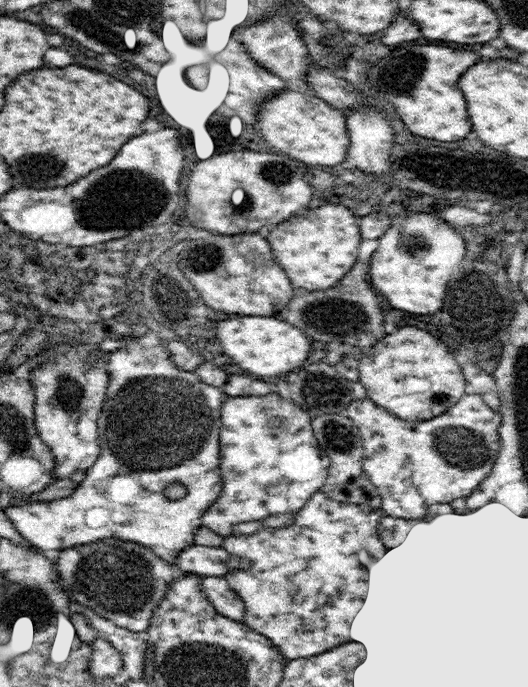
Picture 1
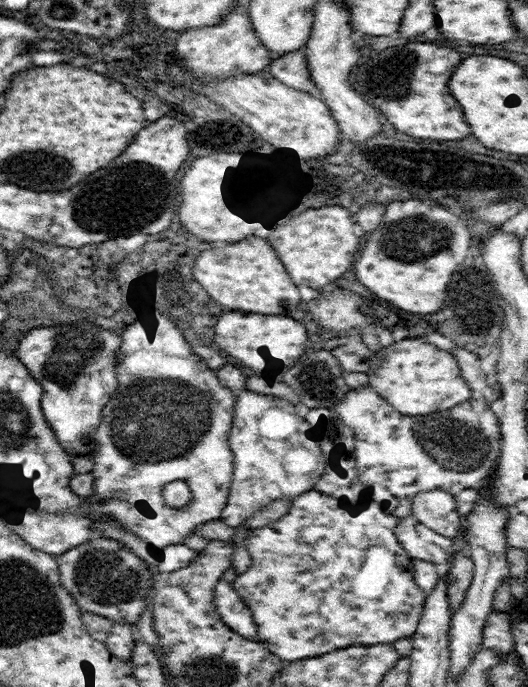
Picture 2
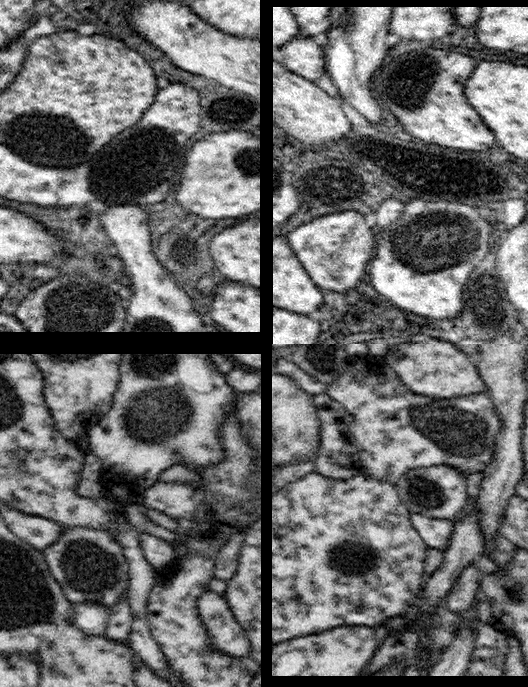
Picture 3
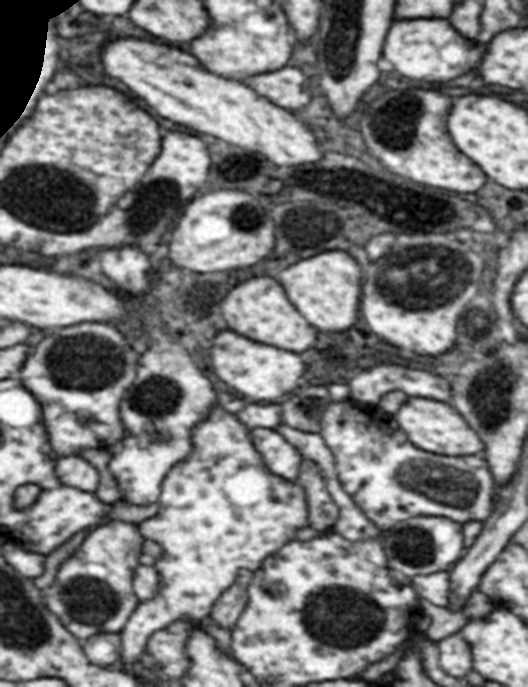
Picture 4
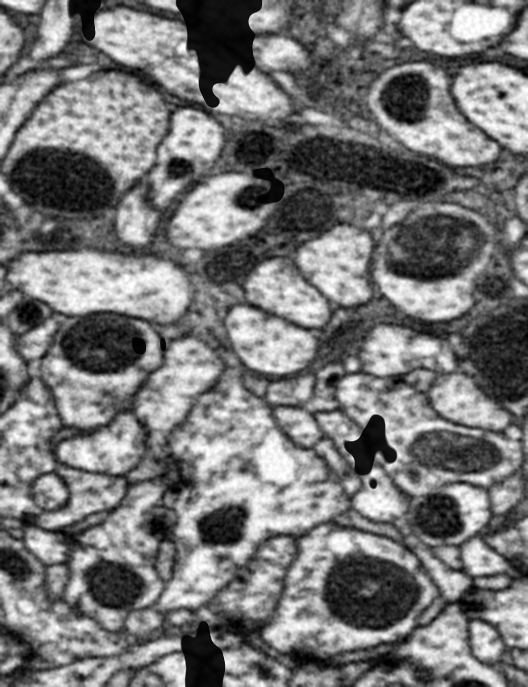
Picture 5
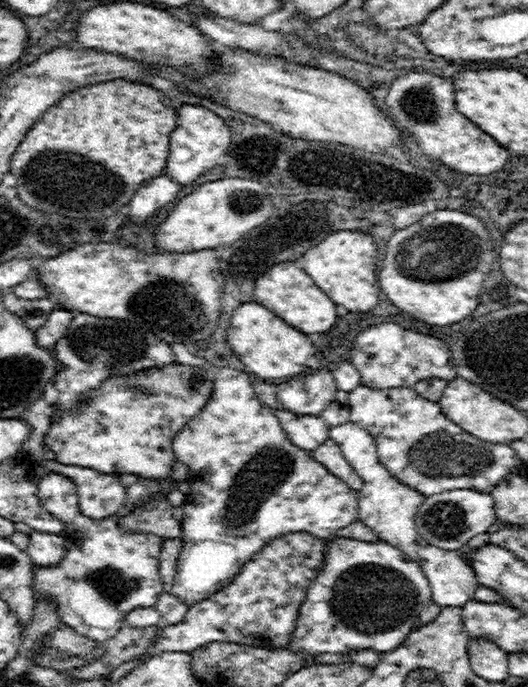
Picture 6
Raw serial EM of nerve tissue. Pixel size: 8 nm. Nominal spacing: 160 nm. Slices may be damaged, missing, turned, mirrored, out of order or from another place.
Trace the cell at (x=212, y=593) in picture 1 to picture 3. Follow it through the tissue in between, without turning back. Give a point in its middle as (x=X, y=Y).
(x=227, y=635)

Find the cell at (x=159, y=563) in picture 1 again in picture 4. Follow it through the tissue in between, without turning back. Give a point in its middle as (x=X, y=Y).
(x=94, y=594)

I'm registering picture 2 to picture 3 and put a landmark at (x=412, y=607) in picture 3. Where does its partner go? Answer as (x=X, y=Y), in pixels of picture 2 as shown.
(x=415, y=620)

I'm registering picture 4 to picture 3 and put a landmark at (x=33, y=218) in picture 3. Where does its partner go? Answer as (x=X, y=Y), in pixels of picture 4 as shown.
(x=36, y=275)

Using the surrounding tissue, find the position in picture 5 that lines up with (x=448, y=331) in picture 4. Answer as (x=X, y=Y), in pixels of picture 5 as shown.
(x=465, y=302)

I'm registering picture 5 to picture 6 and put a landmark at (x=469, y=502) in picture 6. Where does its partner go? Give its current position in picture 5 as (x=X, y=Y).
(x=466, y=494)

